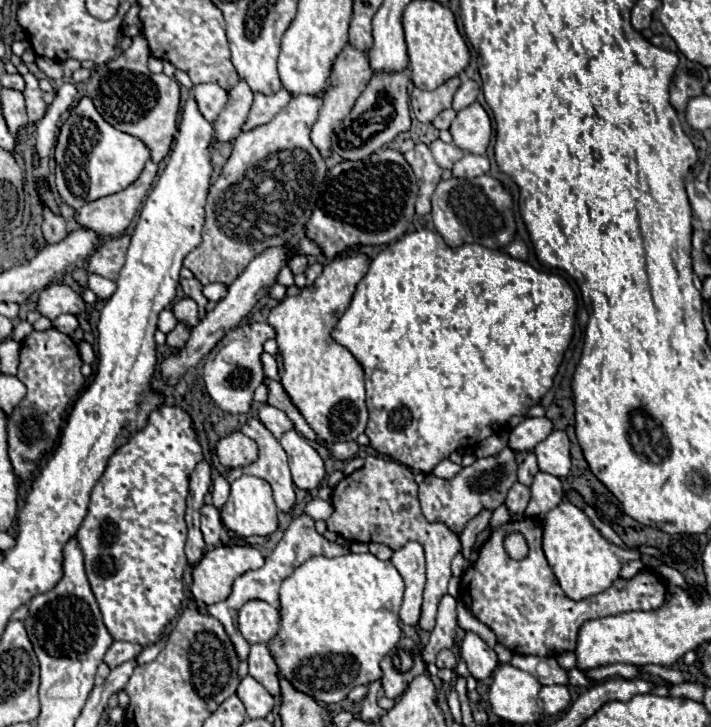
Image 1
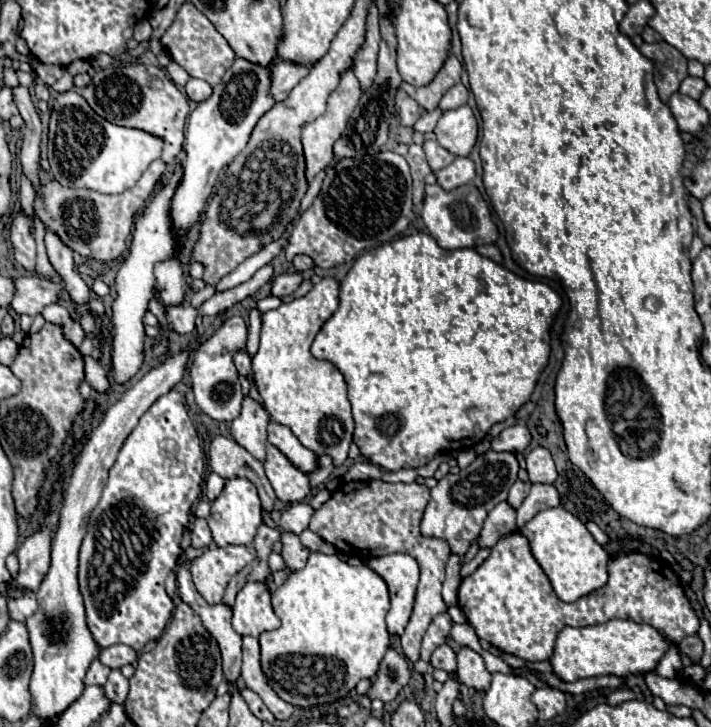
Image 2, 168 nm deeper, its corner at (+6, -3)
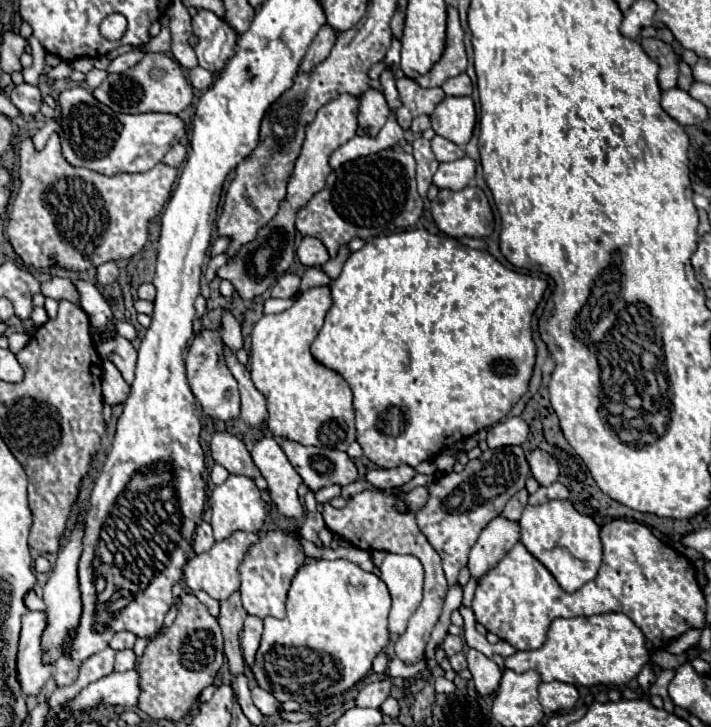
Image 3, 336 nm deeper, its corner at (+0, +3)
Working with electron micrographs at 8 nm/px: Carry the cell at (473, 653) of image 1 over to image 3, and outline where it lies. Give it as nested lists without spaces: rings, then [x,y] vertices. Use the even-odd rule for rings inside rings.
[[[470,649],[466,657],[468,657],[468,669],[472,671],[472,681],[476,685],[476,691],[480,695],[492,695],[502,677],[498,665],[476,649]]]

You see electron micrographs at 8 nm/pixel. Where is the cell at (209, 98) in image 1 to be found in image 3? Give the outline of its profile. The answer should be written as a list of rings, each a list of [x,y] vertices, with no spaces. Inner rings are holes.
[[[200,65],[194,67],[194,69],[190,69],[188,79],[190,79],[190,83],[192,83],[196,89],[202,89],[202,91],[212,85],[212,73],[206,71],[206,69],[202,69]]]

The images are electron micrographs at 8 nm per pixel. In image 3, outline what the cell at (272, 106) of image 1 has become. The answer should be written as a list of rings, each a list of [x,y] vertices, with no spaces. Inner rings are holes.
[[[324,25],[324,27],[318,31],[316,39],[312,41],[308,53],[304,55],[304,61],[302,61],[302,65],[300,65],[300,73],[302,73],[302,71],[304,71],[304,73],[306,73],[306,71],[312,71],[312,67],[316,67],[320,61],[324,61],[324,59],[328,57],[328,53],[330,53],[332,45],[336,43],[336,39],[338,39],[338,33],[336,33],[330,25]]]

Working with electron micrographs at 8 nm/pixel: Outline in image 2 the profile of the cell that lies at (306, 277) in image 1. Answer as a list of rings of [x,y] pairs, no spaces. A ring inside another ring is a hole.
[[[292,273],[292,275],[278,275],[274,279],[274,285],[272,285],[272,295],[274,297],[284,297],[284,295],[290,295],[294,293],[302,283],[302,275],[300,273]]]

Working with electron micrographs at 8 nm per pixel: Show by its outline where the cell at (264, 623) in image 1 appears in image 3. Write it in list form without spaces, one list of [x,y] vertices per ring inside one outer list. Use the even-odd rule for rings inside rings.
[[[274,529],[266,531],[264,535],[258,537],[254,545],[248,547],[246,557],[238,565],[238,573],[242,579],[242,605],[248,613],[264,619],[268,615],[282,619],[286,615],[286,595],[290,589],[290,583],[298,569],[308,561],[304,555],[304,549],[300,545],[300,537],[292,535],[290,531],[284,529]]]

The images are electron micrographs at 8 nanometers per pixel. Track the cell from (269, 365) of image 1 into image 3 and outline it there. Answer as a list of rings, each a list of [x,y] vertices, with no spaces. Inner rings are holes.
[[[296,293],[292,299],[268,299],[268,301],[264,303],[264,313],[282,313],[282,311],[288,309],[298,297],[300,297],[300,293]]]

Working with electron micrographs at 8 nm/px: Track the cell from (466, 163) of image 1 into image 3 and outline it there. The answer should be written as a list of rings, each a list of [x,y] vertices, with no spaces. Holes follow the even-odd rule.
[[[466,155],[458,161],[450,161],[450,163],[440,163],[438,171],[434,173],[432,183],[438,189],[450,189],[450,191],[460,191],[466,185],[472,183],[474,179],[474,167],[476,163]]]

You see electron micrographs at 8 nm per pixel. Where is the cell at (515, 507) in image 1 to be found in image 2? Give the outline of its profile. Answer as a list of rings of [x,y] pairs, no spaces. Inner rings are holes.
[[[502,501],[486,517],[486,523],[480,531],[480,547],[494,547],[494,543],[500,537],[506,537],[514,531],[518,531],[516,529],[516,509],[508,501]]]

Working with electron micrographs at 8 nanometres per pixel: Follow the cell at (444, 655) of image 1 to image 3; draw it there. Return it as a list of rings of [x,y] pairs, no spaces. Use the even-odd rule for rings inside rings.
[[[446,635],[444,643],[442,643],[444,651],[448,657],[452,657],[454,653],[460,653],[462,651],[462,639],[458,635]]]

